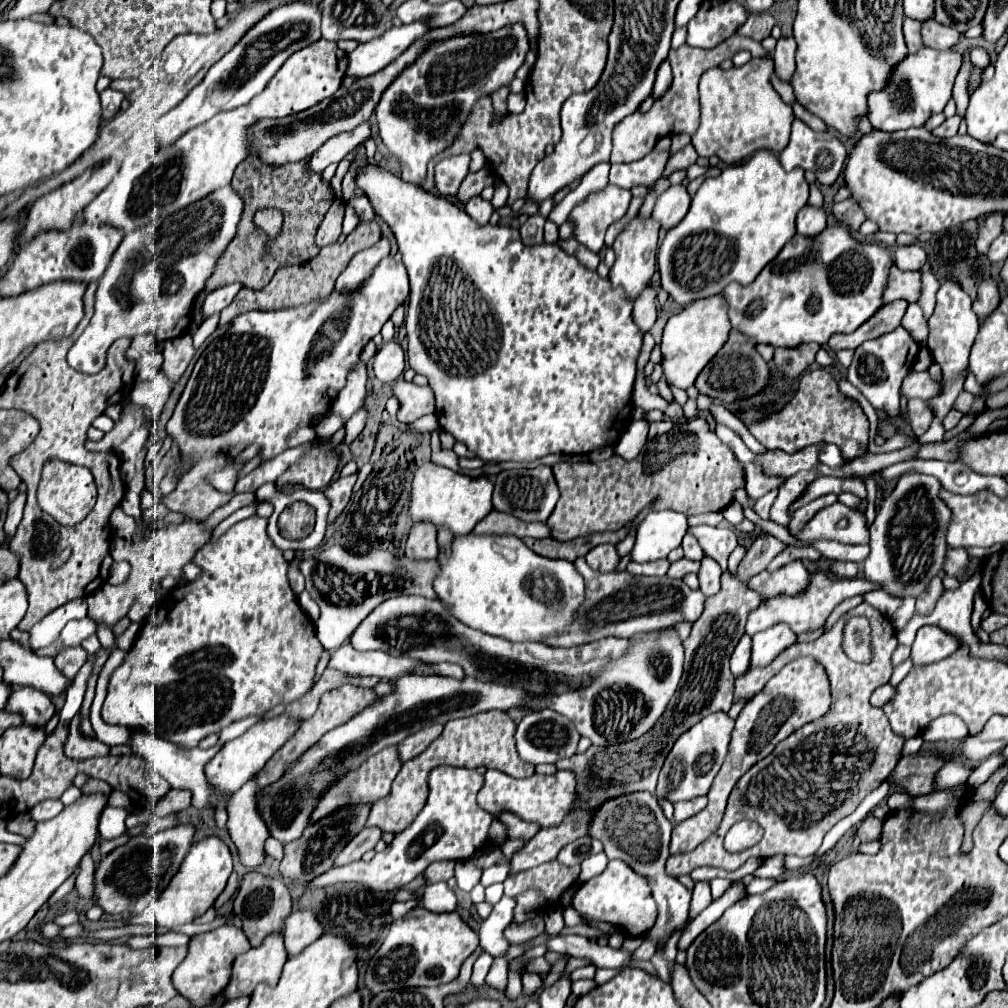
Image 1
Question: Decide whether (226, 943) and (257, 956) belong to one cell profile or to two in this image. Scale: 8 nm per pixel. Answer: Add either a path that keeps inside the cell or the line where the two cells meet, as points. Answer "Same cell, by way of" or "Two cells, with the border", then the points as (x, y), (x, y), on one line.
Two cells, with the border (221, 994), (230, 980), (231, 966), (234, 959), (238, 955), (247, 953), (251, 947)

